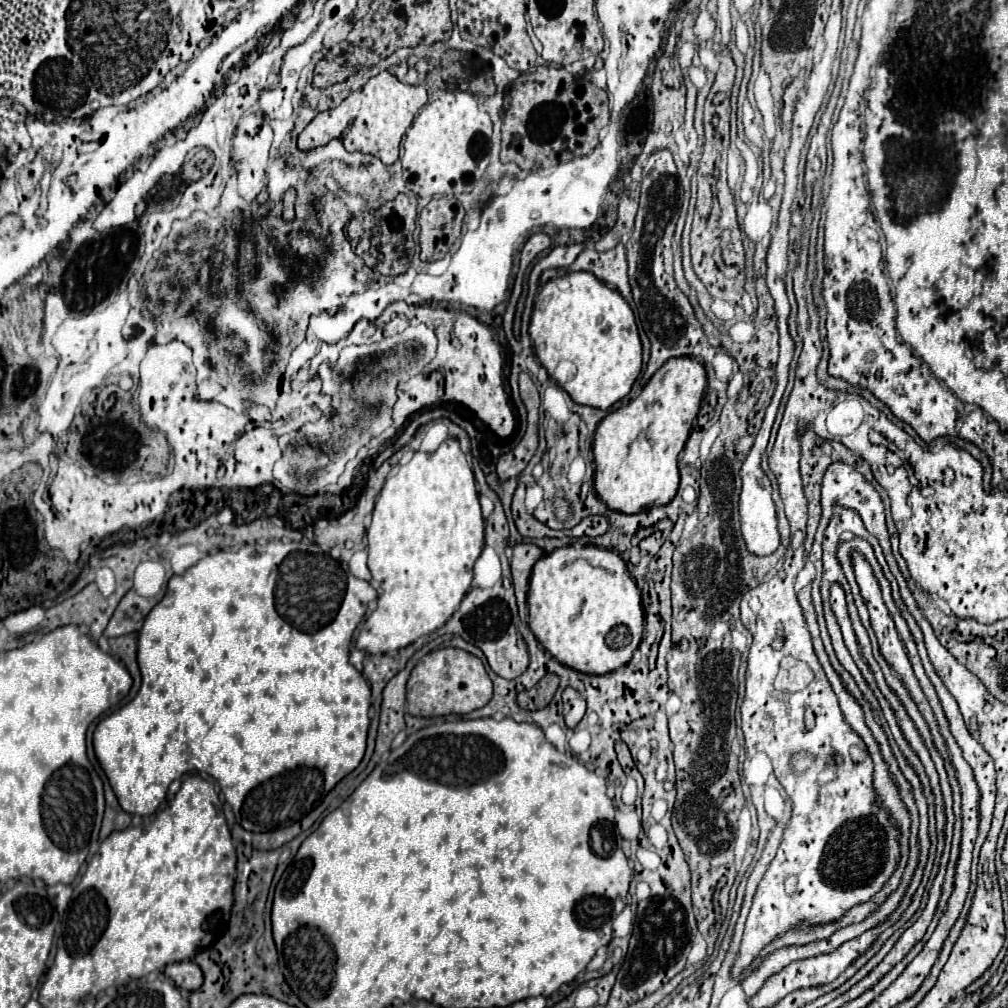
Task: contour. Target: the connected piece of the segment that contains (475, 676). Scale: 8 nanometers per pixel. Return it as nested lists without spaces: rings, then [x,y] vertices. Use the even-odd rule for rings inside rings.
[[[441,648],[425,656],[411,672],[407,682],[407,712],[411,716],[445,716],[467,714],[483,708],[493,696],[493,684],[483,662],[459,648]]]

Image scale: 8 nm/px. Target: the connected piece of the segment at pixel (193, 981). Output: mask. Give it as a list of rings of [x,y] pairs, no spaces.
[[[193,960],[167,964],[165,970],[163,970],[163,974],[167,978],[171,978],[179,988],[185,988],[189,992],[197,990],[203,984],[203,972],[199,970],[199,966]]]

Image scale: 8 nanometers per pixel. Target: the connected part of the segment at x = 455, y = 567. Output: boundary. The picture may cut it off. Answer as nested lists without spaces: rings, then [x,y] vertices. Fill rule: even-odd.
[[[447,438],[433,454],[415,452],[409,464],[397,466],[379,492],[373,508],[373,520],[367,528],[370,583],[380,583],[381,592],[377,608],[363,622],[355,646],[369,654],[393,652],[443,626],[471,588],[473,562],[483,550],[483,532],[485,524],[475,490],[475,478],[457,438]]]

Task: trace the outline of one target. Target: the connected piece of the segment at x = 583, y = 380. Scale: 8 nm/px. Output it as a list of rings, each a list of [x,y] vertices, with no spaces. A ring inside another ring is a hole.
[[[569,272],[565,276],[557,276],[539,290],[529,322],[529,336],[535,356],[547,368],[550,379],[563,388],[577,404],[607,410],[629,394],[635,378],[641,372],[641,340],[633,310],[617,290],[609,290],[603,282],[587,272]],[[562,361],[571,362],[575,366],[575,374],[560,385],[553,374]]]

